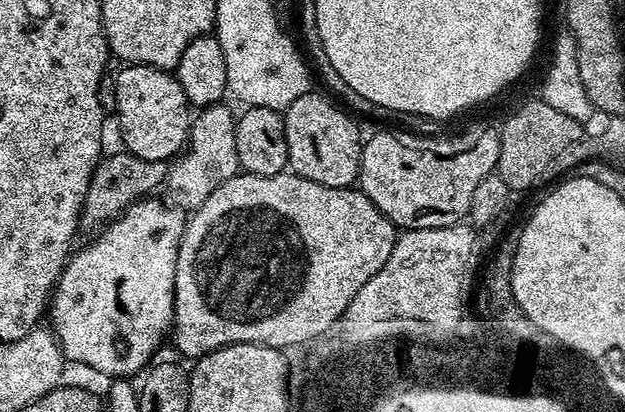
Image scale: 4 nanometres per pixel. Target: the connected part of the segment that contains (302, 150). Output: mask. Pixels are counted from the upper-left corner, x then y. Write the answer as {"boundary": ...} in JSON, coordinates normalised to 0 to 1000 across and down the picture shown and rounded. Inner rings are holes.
{"boundary":[[[498,216],[451,272],[461,405],[466,422],[490,430],[490,439],[509,439],[509,449],[563,454],[576,432],[579,345],[573,333],[571,291],[507,221]]]}

